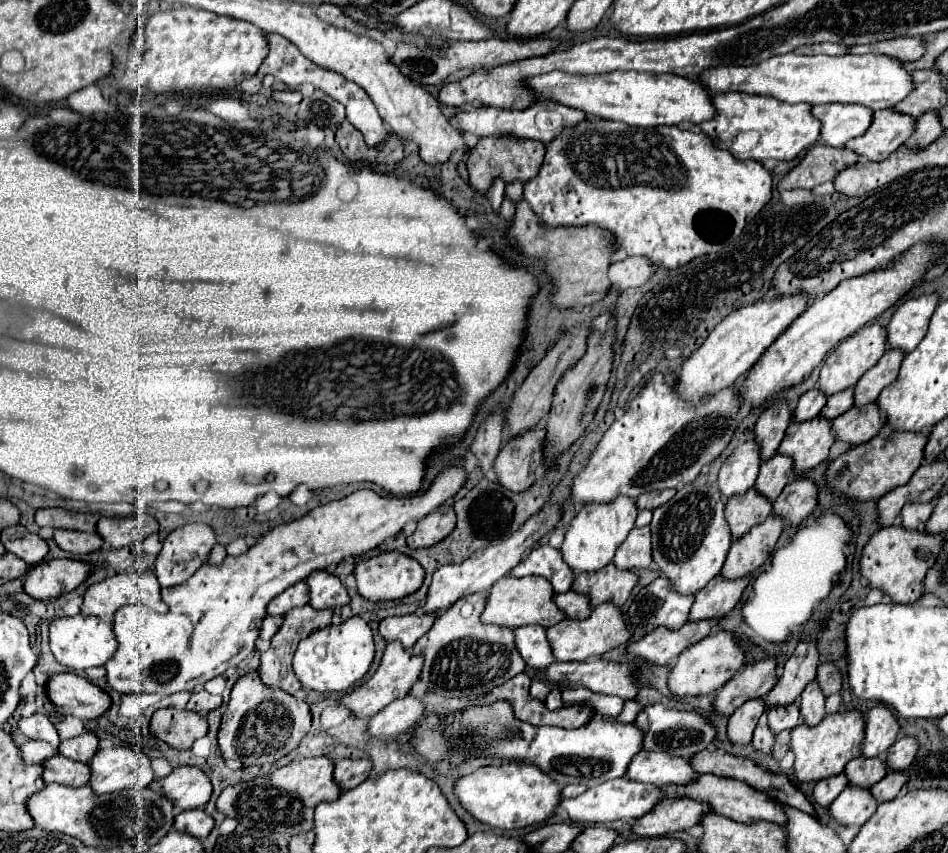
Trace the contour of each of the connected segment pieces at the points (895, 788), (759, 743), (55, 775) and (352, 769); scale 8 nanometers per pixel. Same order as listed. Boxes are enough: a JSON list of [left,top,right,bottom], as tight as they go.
[[870,772,908,800],[752,716,774,754],[42,754,90,786],[336,760,372,790]]

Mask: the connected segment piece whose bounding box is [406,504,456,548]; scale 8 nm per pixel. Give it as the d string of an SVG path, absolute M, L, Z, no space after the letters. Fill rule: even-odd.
M442 504L418 522L416 532L406 540L410 548L430 548L444 540L456 526L456 514L450 504Z

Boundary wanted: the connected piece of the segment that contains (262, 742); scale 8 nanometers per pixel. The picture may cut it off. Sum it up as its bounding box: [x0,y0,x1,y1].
[218,674,312,766]

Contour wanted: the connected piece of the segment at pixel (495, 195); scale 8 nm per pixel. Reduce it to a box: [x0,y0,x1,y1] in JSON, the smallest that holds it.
[488,178,504,210]

